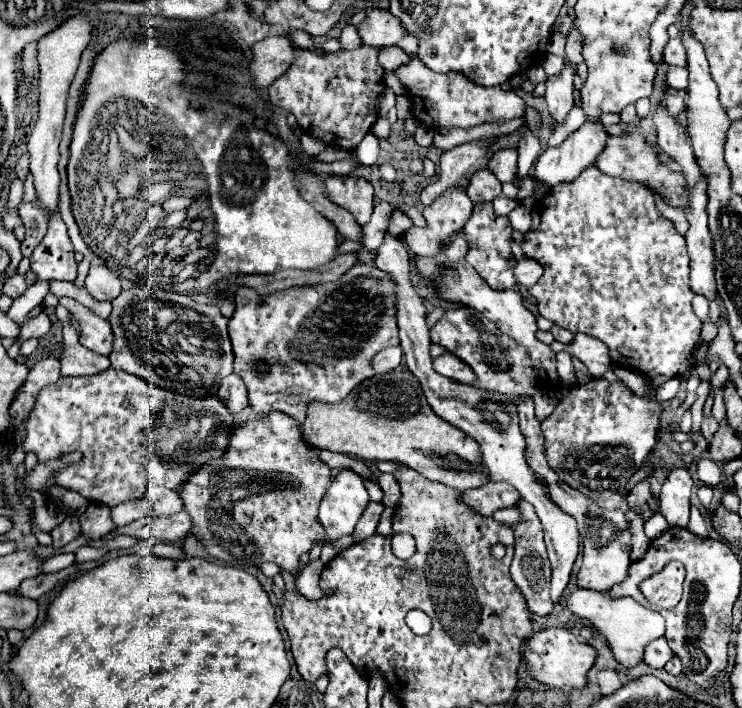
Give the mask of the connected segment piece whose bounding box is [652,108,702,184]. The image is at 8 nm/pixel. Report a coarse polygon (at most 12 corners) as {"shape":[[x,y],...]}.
{"shape":[[666,108],[652,114],[660,150],[682,166],[688,184],[702,172],[684,124]]}

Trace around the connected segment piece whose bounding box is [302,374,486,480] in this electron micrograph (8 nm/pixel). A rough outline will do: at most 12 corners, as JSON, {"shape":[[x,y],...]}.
{"shape":[[412,374],[372,376],[310,404],[316,448],[400,460],[434,480],[456,454],[486,476],[478,442],[430,412]]}

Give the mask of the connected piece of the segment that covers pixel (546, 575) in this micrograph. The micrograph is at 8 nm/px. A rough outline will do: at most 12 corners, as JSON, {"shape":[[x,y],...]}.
{"shape":[[526,500],[514,524],[510,572],[530,612],[550,616],[550,568],[542,526]]}

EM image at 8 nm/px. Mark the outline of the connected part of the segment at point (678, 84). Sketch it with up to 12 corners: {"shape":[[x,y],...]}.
{"shape":[[670,66],[666,72],[670,88],[686,90],[686,68]]}

